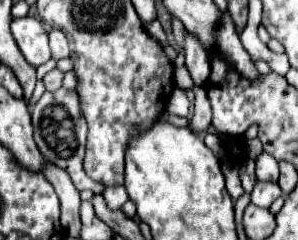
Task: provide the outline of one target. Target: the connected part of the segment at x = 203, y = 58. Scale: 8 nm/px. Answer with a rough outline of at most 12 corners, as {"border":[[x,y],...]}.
{"border":[[189,34],[185,64],[198,86],[207,81],[211,68],[205,50]]}

